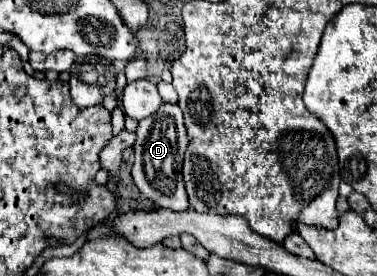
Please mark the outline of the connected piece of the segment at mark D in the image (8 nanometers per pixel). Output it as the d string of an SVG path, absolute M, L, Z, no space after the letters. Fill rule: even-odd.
M161 104L155 116L147 116L137 126L137 140L133 144L135 162L133 162L133 182L139 192L155 202L159 208L169 208L175 212L187 210L187 192L181 176L183 154L187 148L187 132L183 124L183 114L177 104Z

